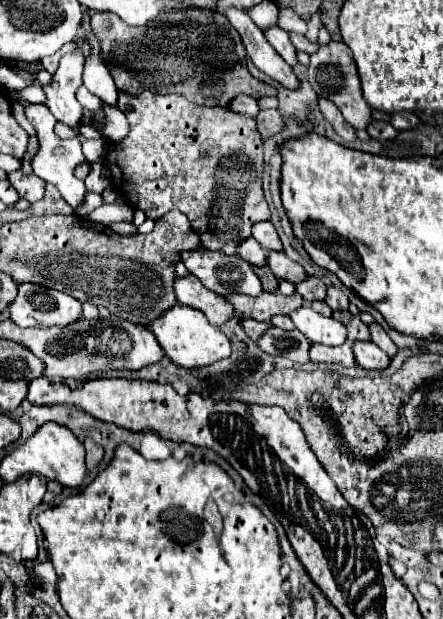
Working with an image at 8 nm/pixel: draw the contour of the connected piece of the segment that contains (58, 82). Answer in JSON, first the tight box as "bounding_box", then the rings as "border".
{"bounding_box":[43,52,83,136],"border":[[[83,52],[77,54],[65,54],[61,58],[61,64],[57,72],[53,74],[51,84],[43,86],[47,94],[47,106],[53,112],[53,116],[71,126],[75,130],[75,136],[79,136],[79,126],[83,118],[83,108],[75,100],[75,90],[83,84]]]}

